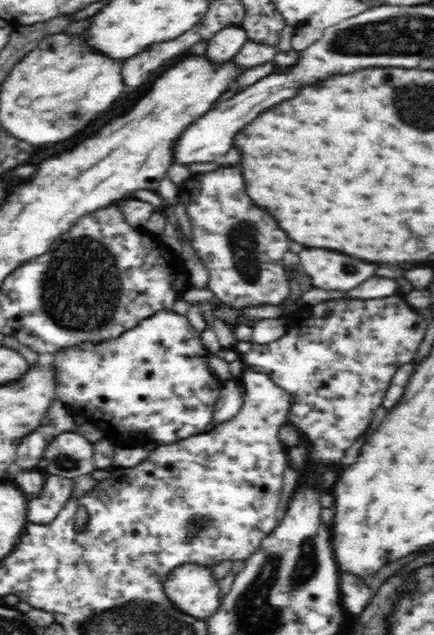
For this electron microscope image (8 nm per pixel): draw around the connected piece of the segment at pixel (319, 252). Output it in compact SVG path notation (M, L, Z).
M307 248L299 258L305 276L313 278L310 285L326 290L351 290L373 276L375 268L359 258L327 248Z

